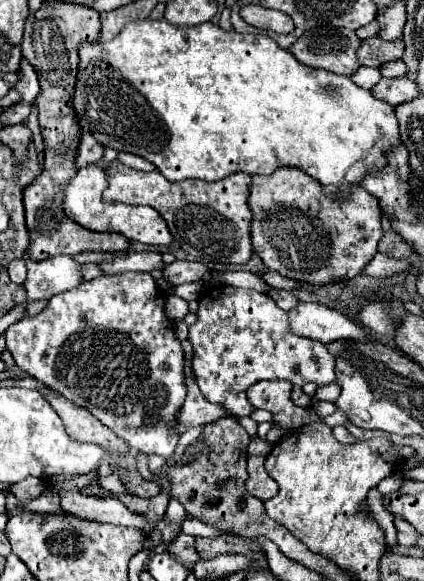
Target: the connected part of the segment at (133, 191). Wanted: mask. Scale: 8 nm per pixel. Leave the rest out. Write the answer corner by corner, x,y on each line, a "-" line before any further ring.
119,160
105,166
107,182
109,186
103,192
103,202
123,202
123,204
147,204
155,208
167,222
173,238
177,244
193,256
193,260
199,262
221,262
221,264
243,264
251,258
251,236
249,236
249,224
251,224
251,210
247,206
247,194
249,194
249,182
251,176
243,172
235,172
223,180
217,182
203,182
203,180
181,180
181,182
169,182
159,174
159,170
153,172
141,172
135,168
129,168
121,164

